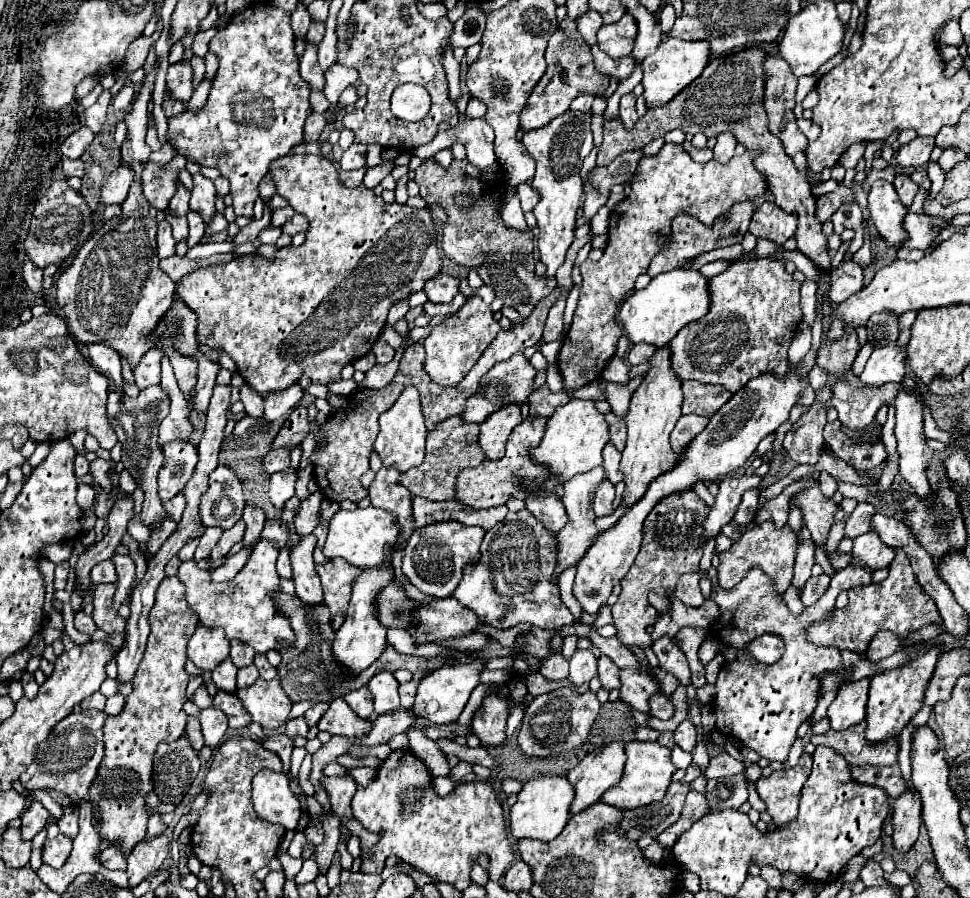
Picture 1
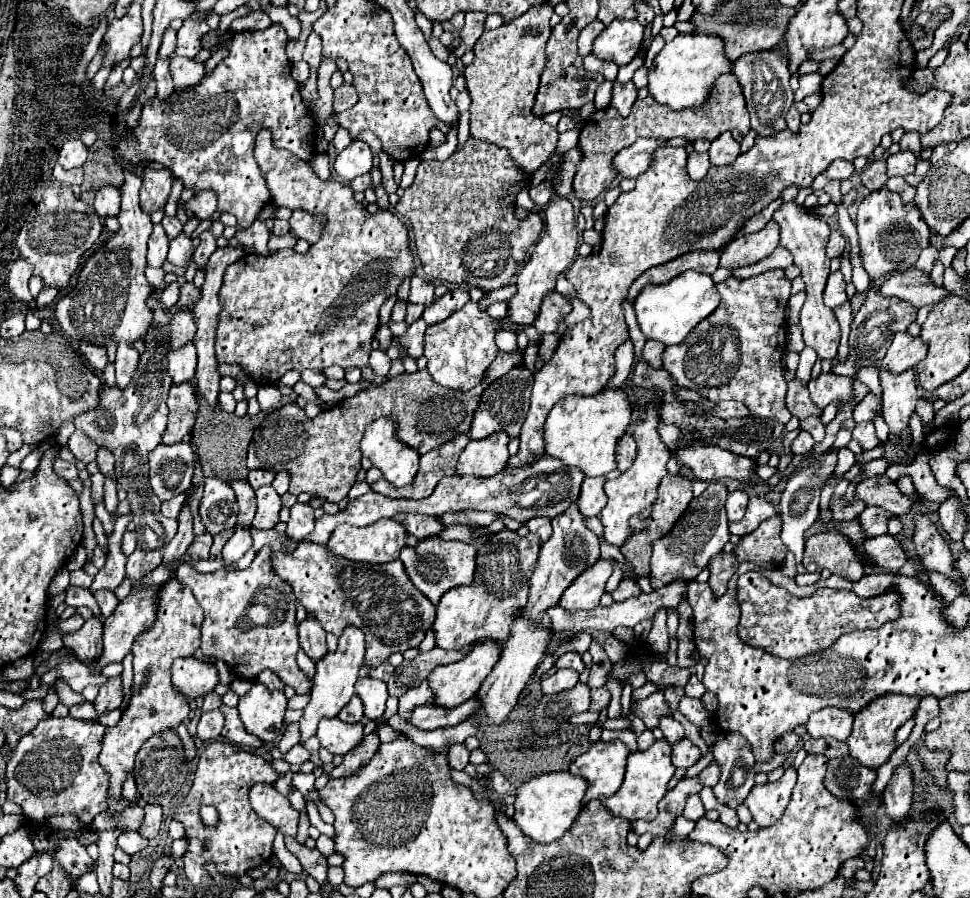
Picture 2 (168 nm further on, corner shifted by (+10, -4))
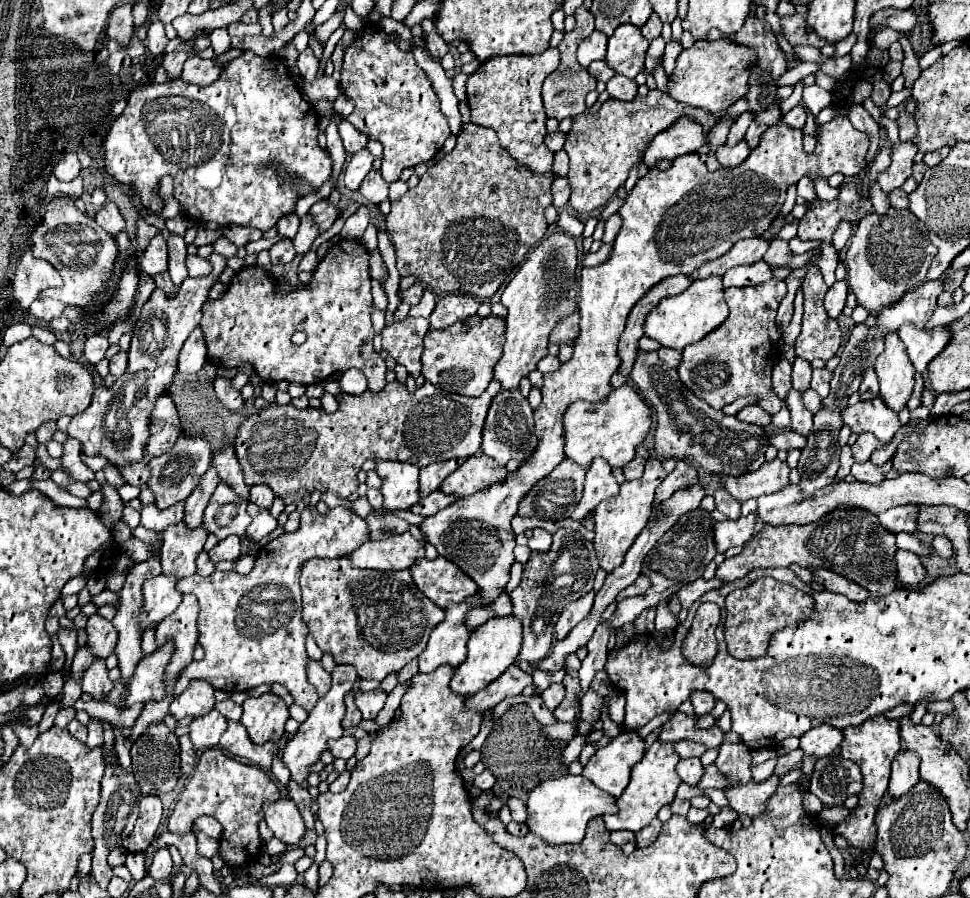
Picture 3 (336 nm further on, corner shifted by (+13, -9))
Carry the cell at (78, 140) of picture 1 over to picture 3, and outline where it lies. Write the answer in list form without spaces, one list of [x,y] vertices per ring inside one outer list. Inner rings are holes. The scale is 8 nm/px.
[[[67,153],[55,167],[53,175],[59,179],[59,181],[73,181],[81,171],[81,165],[79,165],[79,159],[75,153]]]

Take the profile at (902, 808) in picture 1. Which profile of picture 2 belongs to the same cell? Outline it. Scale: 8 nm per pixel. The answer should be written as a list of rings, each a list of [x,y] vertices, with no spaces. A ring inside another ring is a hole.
[[[906,764],[896,768],[886,790],[884,790],[884,808],[892,824],[904,820],[912,806],[912,772]]]

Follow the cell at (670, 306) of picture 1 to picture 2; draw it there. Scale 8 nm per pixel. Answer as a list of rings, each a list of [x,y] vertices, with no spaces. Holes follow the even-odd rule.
[[[684,272],[676,276],[672,282],[660,286],[644,286],[644,290],[634,300],[634,312],[638,328],[648,340],[656,340],[664,346],[670,346],[670,344],[680,344],[700,320],[704,320],[708,314],[716,310],[718,304],[720,296],[708,274]]]

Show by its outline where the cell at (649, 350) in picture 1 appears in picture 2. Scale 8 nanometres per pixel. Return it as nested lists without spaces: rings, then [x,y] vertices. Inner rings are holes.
[[[648,340],[642,348],[642,360],[648,362],[648,366],[652,366],[652,368],[660,368],[662,366],[662,360],[660,360],[662,350],[664,350],[664,346],[660,342]]]

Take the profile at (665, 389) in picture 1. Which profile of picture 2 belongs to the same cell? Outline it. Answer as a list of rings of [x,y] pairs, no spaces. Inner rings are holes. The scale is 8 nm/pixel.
[[[648,402],[644,406],[644,418],[638,420],[638,424],[634,426],[634,438],[638,444],[638,452],[636,458],[632,462],[632,466],[628,468],[628,472],[622,472],[618,478],[608,480],[604,484],[604,492],[608,496],[608,504],[602,510],[602,524],[604,524],[604,538],[606,542],[614,544],[614,546],[622,546],[624,540],[630,536],[630,524],[628,520],[632,516],[640,516],[646,518],[646,514],[650,514],[650,506],[656,500],[656,488],[660,484],[660,480],[668,474],[666,462],[670,460],[672,452],[660,442],[658,436],[658,424],[660,424],[660,406],[656,402]]]

